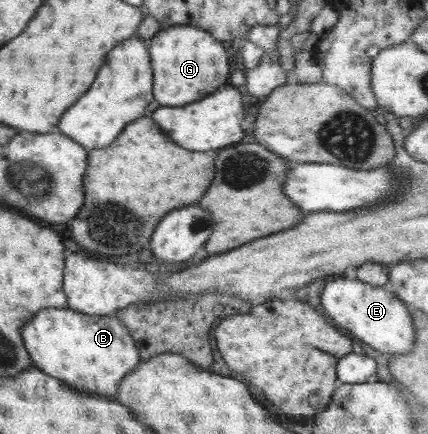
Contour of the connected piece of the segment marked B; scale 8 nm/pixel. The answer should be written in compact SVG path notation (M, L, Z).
M66 307L44 308L22 325L21 338L31 364L70 385L74 391L116 398L120 380L140 363L128 327L112 315L88 315Z

